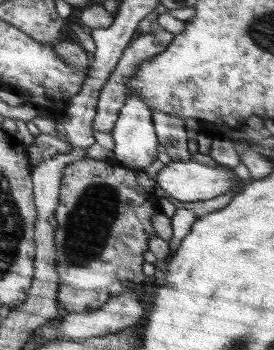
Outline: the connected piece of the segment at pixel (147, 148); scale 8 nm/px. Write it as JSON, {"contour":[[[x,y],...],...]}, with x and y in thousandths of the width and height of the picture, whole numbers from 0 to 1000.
{"contour":[[[467,271],[453,303],[438,311],[416,366],[405,371],[416,394],[423,457],[464,483],[515,486],[573,457],[584,429],[573,383],[558,357],[555,314],[511,271]]]}

